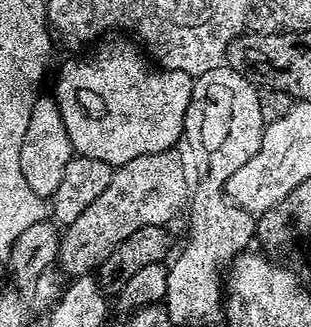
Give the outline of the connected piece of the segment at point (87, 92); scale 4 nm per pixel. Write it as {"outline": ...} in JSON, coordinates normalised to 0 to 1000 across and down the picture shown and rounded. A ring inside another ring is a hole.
{"outline":[[[395,107],[347,110],[293,150],[309,147],[296,162],[270,159],[267,187],[209,190],[177,248],[170,306],[190,327],[190,352],[203,361],[203,385],[228,425],[238,465],[286,489],[331,492],[354,511],[399,505],[415,498],[415,486],[441,486],[453,474],[534,468],[563,440],[572,446],[588,416],[595,339],[614,300],[621,239],[611,223],[473,211],[476,190],[463,165],[441,138],[434,153],[431,135],[431,122]]]}

